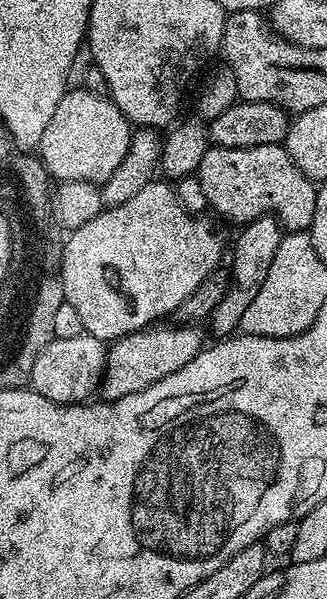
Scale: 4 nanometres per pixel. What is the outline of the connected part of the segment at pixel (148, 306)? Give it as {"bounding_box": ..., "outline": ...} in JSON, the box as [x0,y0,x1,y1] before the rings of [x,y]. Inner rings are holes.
{"bounding_box":[61,181,227,344],"outline":[[[149,181],[125,203],[102,209],[95,220],[72,231],[63,242],[61,283],[65,289],[65,301],[79,312],[85,333],[106,344],[152,327],[158,321],[156,318],[164,314],[165,317],[172,315],[183,300],[197,291],[206,276],[222,265],[221,253],[227,250],[227,242],[225,246],[208,217],[190,214],[177,198],[176,189],[168,181],[160,181]]]}

